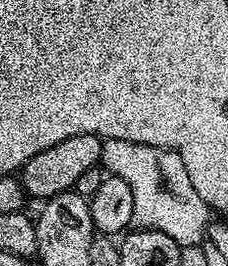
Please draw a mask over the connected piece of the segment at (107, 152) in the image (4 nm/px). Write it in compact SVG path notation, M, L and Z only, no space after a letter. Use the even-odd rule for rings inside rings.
M106 139L101 145L101 163L104 170L115 177L123 177L131 185L135 200L132 226L143 230L158 230L173 238L183 247L204 244L211 222L209 206L195 193L191 177L187 177L187 165L175 152L151 145L139 145L135 141Z

